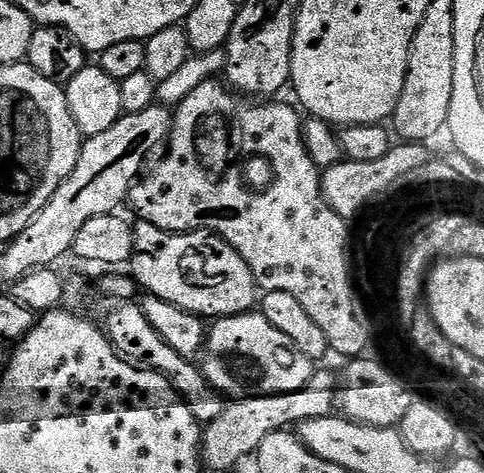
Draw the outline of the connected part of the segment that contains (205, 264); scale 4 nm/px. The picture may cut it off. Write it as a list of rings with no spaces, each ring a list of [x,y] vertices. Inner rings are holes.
[[[138,221],[134,225],[134,254],[130,256],[128,269],[135,282],[141,288],[142,285],[146,288],[145,292],[149,296],[164,299],[189,313],[197,313],[203,319],[248,313],[260,301],[260,290],[248,263],[244,263],[242,256],[219,233],[210,233],[207,229],[193,229],[190,233],[166,233],[152,223]]]

